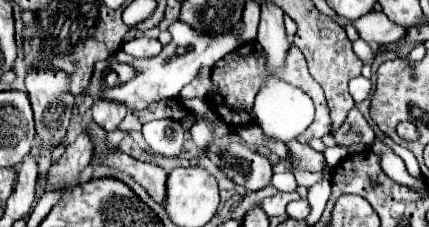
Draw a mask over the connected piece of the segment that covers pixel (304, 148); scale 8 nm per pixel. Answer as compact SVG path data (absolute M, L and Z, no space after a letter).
M288 141L286 143L288 151L290 151L290 165L292 169L304 169L304 171L310 171L310 173L316 173L316 171L322 171L326 161L324 161L324 155L314 151L312 147L308 145L302 145L298 141Z

